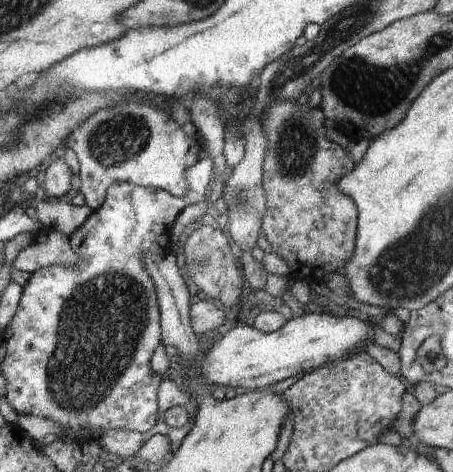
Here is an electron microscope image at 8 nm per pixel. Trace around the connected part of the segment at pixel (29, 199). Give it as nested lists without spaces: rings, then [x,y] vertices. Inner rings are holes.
[[[25,196],[21,203],[19,209],[35,208],[37,220],[43,224],[43,227],[47,226],[49,230],[55,230],[63,236],[73,234],[77,228],[83,226],[92,213],[87,205],[77,206],[60,199],[57,199],[57,202],[48,202],[42,196]]]

